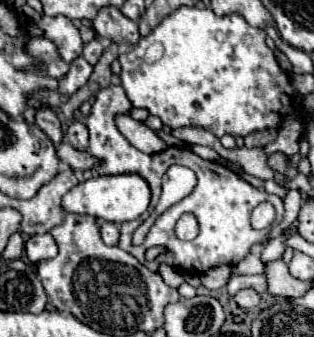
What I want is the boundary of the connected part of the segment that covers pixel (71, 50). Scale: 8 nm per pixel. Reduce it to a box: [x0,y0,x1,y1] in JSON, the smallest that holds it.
[37,16,83,64]

